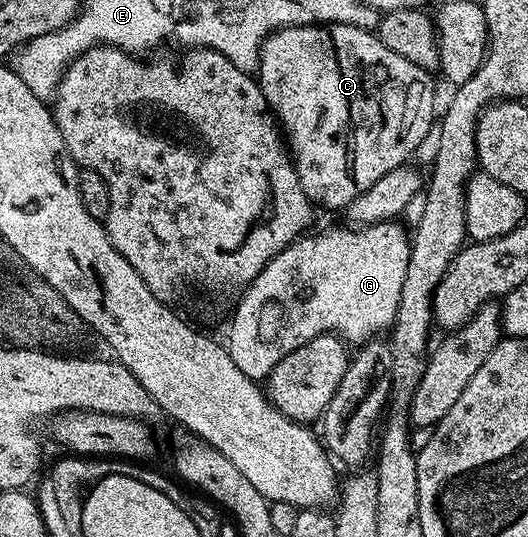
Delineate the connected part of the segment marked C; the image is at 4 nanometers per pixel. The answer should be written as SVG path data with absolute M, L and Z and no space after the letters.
M289 25L283 29L275 29L262 41L258 49L258 68L256 80L262 88L264 99L270 105L270 111L274 114L285 140L288 142L288 152L294 162L294 169L298 172L300 187L304 187L306 194L310 196L315 206L323 205L326 209L340 209L348 207L355 201L376 179L384 179L388 171L407 164L417 154L420 147L420 139L428 135L430 126L435 124L436 109L434 113L434 81L429 72L416 63L408 63L396 51L388 51L384 43L371 30L352 27L351 25Z

